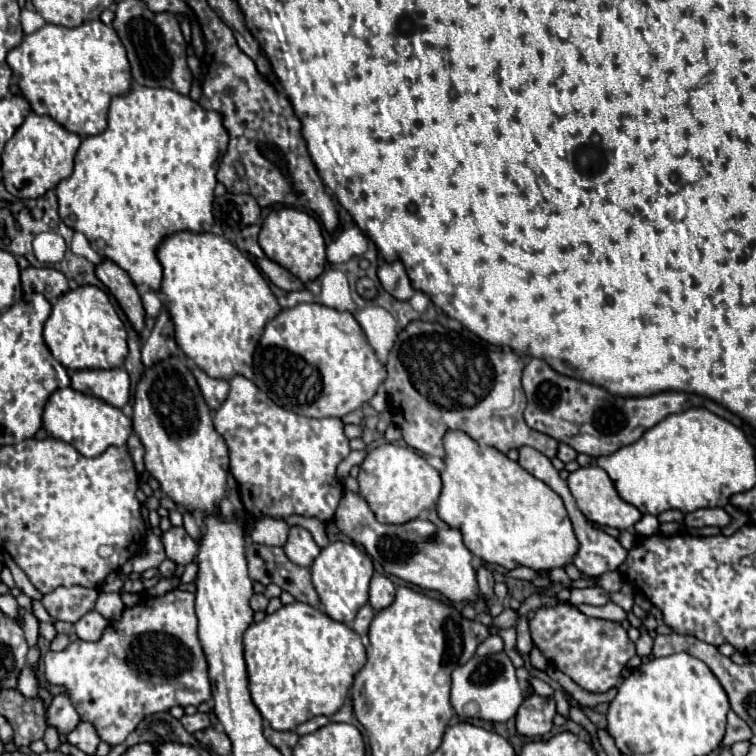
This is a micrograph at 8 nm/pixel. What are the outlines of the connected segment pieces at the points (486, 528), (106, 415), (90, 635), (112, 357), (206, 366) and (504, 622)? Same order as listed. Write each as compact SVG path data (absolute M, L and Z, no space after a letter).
M446 432L444 448L446 468L440 472L444 486L438 498L438 516L462 532L464 544L474 556L508 570L518 566L552 570L572 564L580 544L564 502L552 488L520 468L518 462L474 442L464 432Z
M62 388L52 392L46 402L42 422L52 438L72 444L86 458L100 456L108 446L124 446L128 436L132 434L132 420L120 408L100 398L76 392L74 388Z
M88 612L86 616L82 616L76 624L74 624L74 634L80 640L88 640L88 642L96 642L100 640L104 628L108 628L108 620L104 620L104 616L100 616L98 612Z
M80 286L66 292L52 306L52 316L44 324L44 340L52 356L68 370L120 368L128 354L126 328L108 294L98 286Z
M178 232L166 238L158 248L158 260L164 268L162 292L168 298L166 306L176 324L178 348L182 348L182 352L210 378L230 380L232 376L242 374L252 380L252 352L256 350L256 340L260 340L264 324L272 320L272 316L278 316L278 312L282 310L256 264L248 256L244 256L234 244L210 232Z
M506 608L498 618L494 618L494 624L498 628L514 628L518 624L518 612L512 608Z

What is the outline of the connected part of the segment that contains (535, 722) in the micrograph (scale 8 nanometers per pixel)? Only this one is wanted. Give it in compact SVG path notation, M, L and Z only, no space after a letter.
M530 692L524 696L516 712L516 730L522 736L544 736L552 730L556 716L556 700L552 696L538 696Z

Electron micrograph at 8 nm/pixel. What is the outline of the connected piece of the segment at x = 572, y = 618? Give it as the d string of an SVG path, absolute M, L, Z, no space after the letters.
M570 604L536 610L530 620L530 632L534 644L542 650L548 662L588 692L608 692L620 680L626 662L636 654L634 642L628 638L620 622L586 616Z

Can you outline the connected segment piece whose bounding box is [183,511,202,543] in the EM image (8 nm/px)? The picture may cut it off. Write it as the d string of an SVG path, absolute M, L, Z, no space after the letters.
M186 511L183 512L183 527L185 528L187 534L199 543L202 531L197 525L193 514Z

